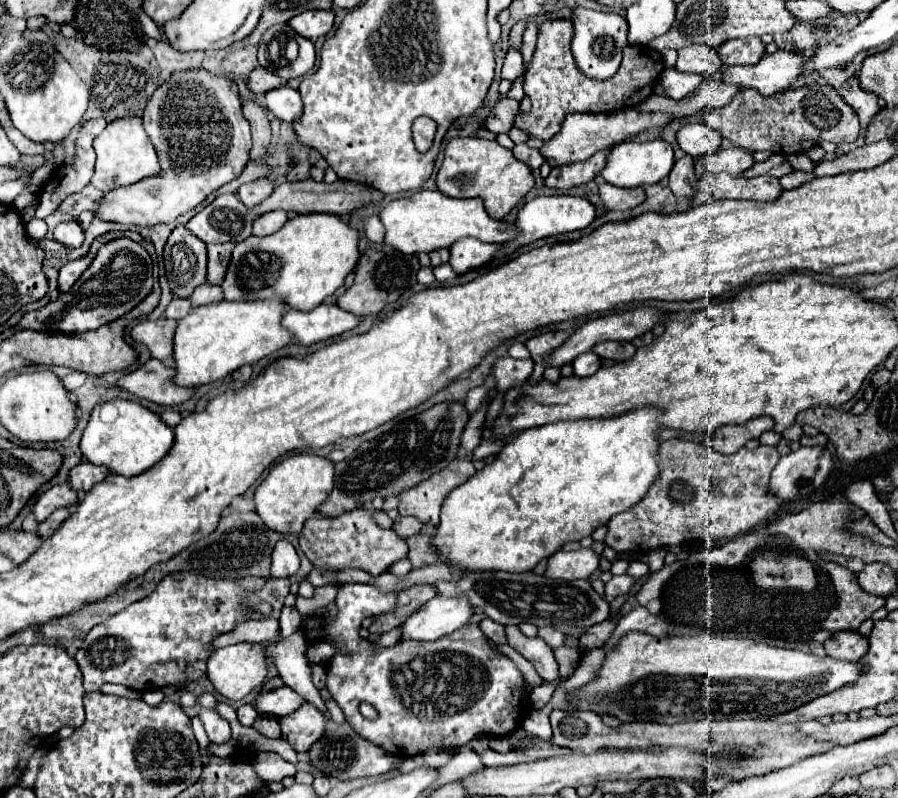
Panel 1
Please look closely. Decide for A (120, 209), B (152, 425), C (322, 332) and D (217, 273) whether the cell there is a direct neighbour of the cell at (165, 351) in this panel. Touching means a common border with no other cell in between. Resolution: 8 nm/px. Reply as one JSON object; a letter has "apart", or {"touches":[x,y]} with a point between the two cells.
{"A":"apart","B":"apart","C":"apart","D":"apart"}

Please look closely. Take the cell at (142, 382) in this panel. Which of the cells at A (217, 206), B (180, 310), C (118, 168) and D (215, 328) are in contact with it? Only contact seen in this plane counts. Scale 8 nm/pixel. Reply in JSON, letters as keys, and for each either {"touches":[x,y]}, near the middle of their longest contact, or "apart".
{"A":"apart","B":"apart","C":"apart","D":{"touches":[179,384]}}

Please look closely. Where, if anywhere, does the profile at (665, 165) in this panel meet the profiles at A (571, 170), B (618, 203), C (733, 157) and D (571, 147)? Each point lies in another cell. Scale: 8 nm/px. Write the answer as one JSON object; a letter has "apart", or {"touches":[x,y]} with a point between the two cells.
{"A":{"touches":[604,163]},"B":{"touches":[620,186]},"C":"apart","D":{"touches":[618,143]}}

